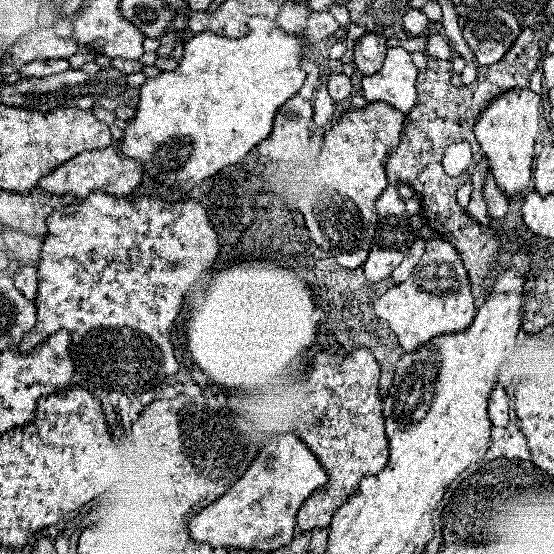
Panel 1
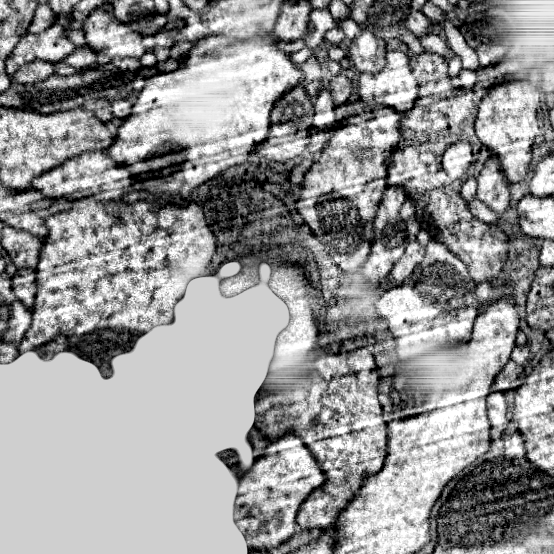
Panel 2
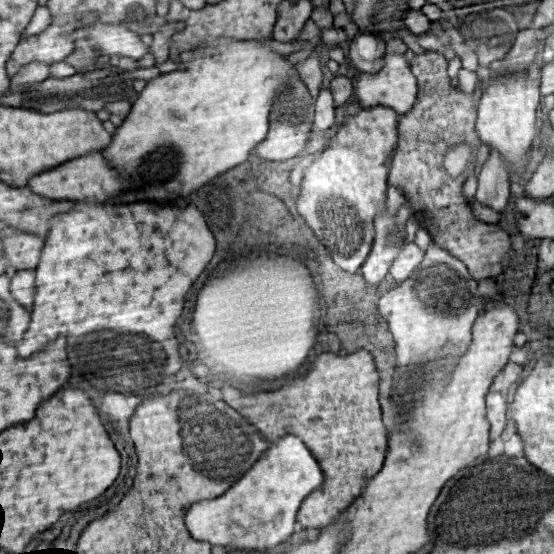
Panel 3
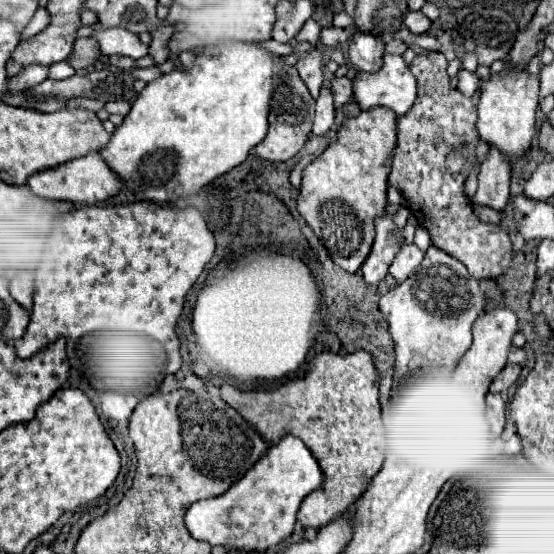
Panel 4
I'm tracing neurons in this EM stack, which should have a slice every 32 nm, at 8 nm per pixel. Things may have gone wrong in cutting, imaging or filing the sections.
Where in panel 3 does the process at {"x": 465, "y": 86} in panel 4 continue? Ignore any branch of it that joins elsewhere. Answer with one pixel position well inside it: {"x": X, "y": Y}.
{"x": 468, "y": 81}

